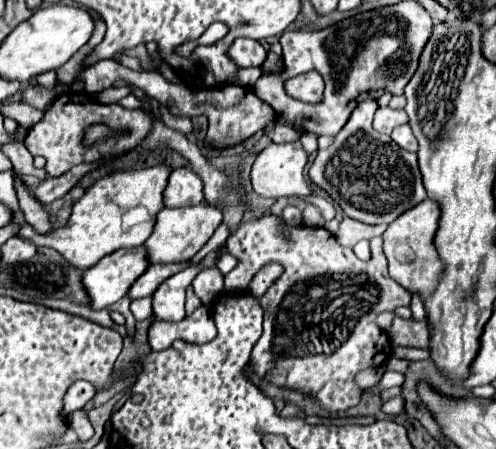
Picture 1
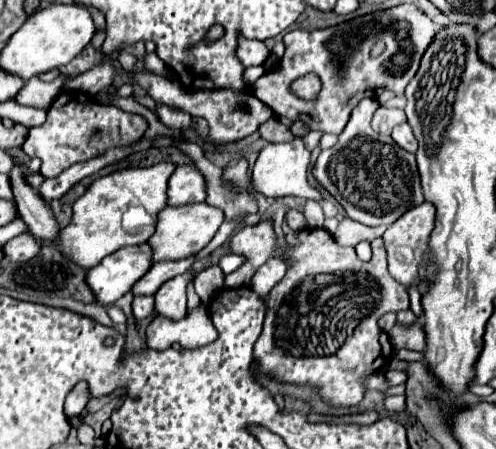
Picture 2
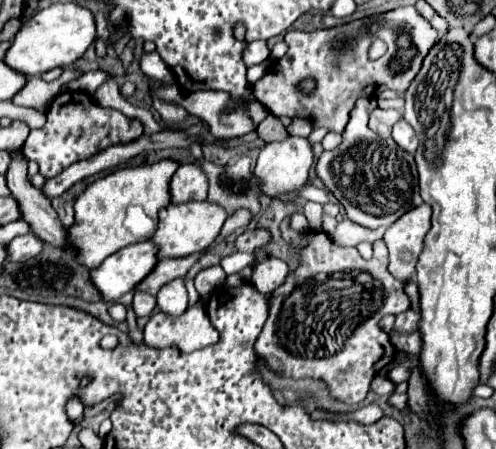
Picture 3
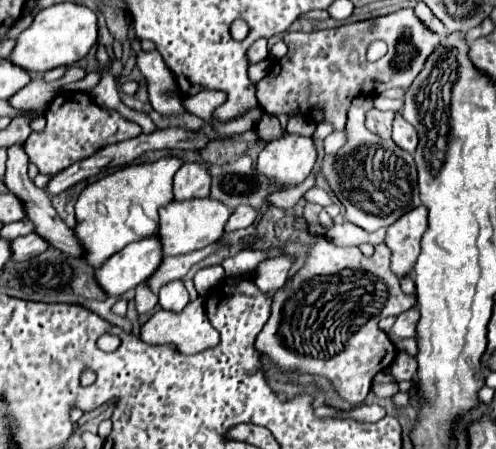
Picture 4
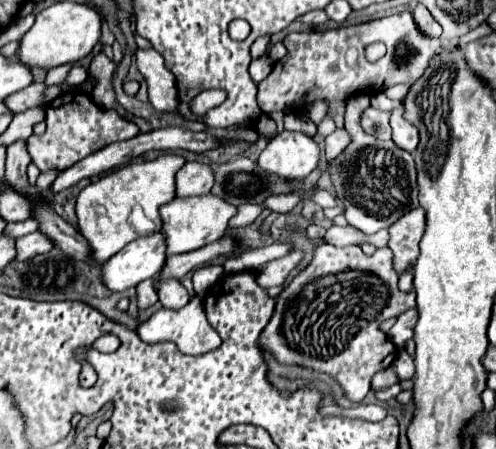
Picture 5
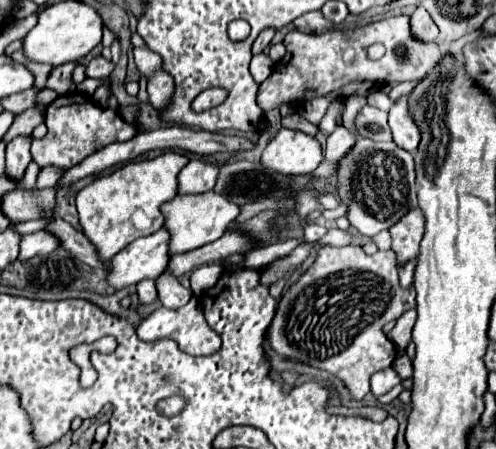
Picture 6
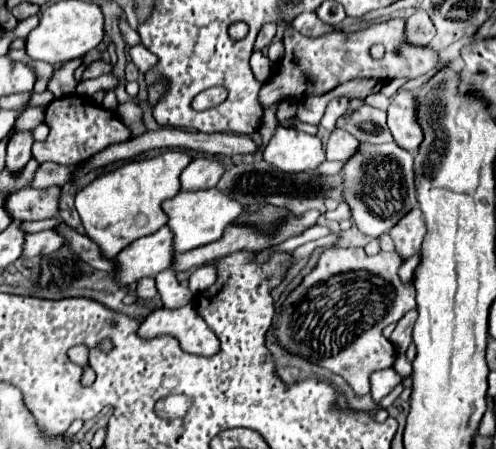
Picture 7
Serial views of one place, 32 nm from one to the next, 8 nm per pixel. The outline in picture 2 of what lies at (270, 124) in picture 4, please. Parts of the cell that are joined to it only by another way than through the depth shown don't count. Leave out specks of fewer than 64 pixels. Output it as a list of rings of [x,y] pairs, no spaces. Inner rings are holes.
[[[276,116],[268,118],[260,128],[258,128],[260,136],[268,142],[286,142],[286,140],[292,140],[292,132],[288,126],[284,126]]]

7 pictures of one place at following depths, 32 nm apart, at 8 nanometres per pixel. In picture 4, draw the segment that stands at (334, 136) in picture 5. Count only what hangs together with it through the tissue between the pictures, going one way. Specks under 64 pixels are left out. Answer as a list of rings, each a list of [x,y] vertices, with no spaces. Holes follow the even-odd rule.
[[[334,130],[330,136],[326,136],[324,140],[324,150],[326,154],[336,154],[342,146],[346,144],[346,132],[338,132]]]

